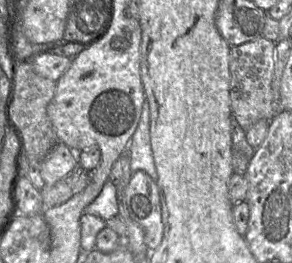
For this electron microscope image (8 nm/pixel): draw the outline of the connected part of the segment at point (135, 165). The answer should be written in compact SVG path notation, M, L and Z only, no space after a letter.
M144 101L137 128L128 143L131 172L144 171L155 182L157 180L156 168L150 145L150 113L149 104Z

